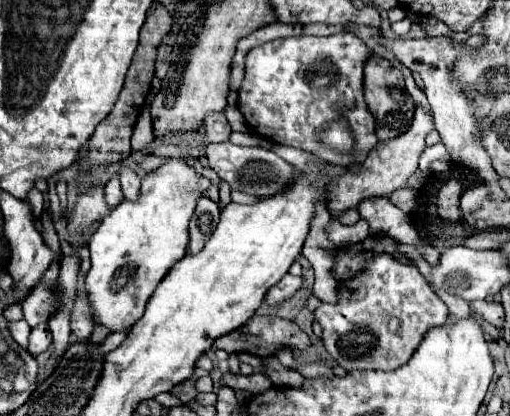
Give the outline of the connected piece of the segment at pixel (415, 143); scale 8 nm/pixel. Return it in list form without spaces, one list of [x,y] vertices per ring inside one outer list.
[[[416,107],[416,117],[406,133],[396,139],[380,141],[368,155],[366,163],[362,163],[360,171],[348,171],[330,181],[330,189],[326,189],[326,209],[332,213],[342,213],[348,209],[356,209],[358,203],[370,197],[388,197],[400,187],[406,187],[408,177],[416,171],[418,159],[426,147],[426,137],[434,131],[434,119],[420,107]]]

